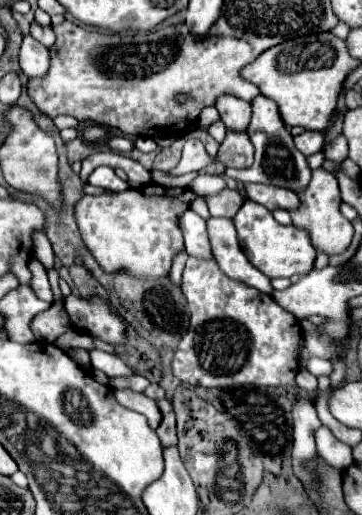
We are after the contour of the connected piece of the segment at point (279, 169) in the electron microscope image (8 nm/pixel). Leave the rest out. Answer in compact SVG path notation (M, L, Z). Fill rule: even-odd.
M258 95L252 101L252 123L250 123L250 129L248 129L248 137L250 137L254 149L256 149L254 163L248 169L226 169L226 175L234 177L236 181L240 181L244 185L264 183L264 185L274 185L274 187L286 187L294 193L302 193L308 187L312 169L308 167L306 157L300 155L300 151L296 151L296 147L292 143L292 135L284 127L276 103L272 103L270 99L264 99L262 95Z

